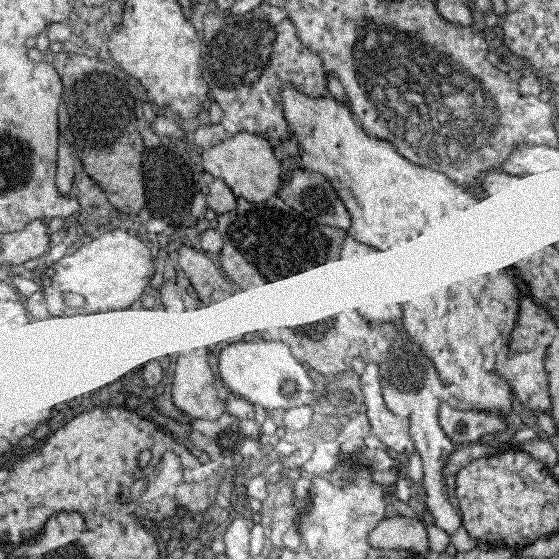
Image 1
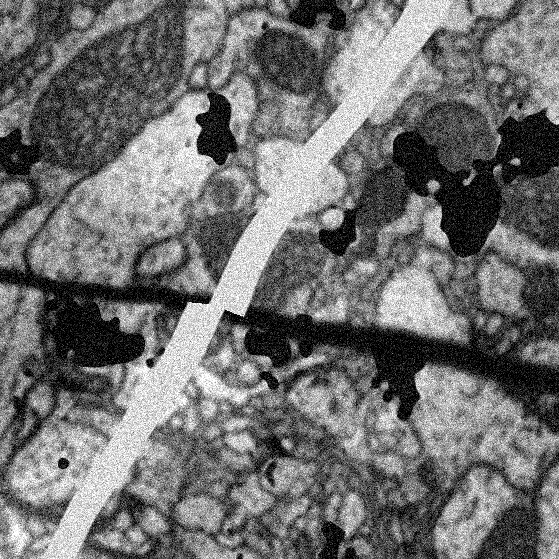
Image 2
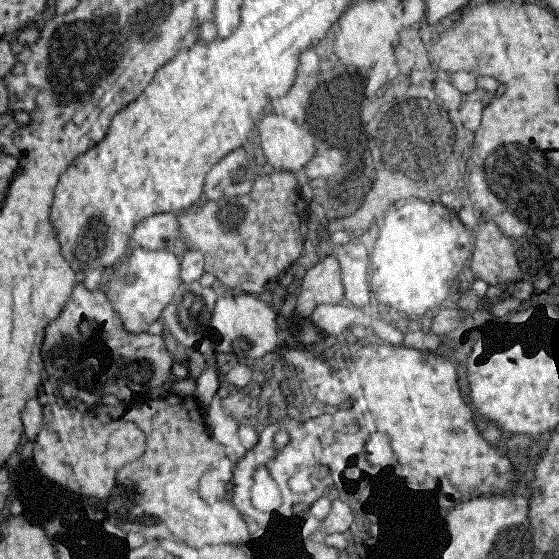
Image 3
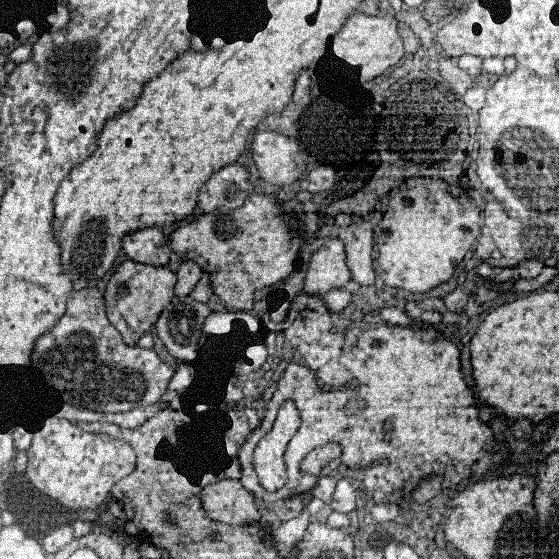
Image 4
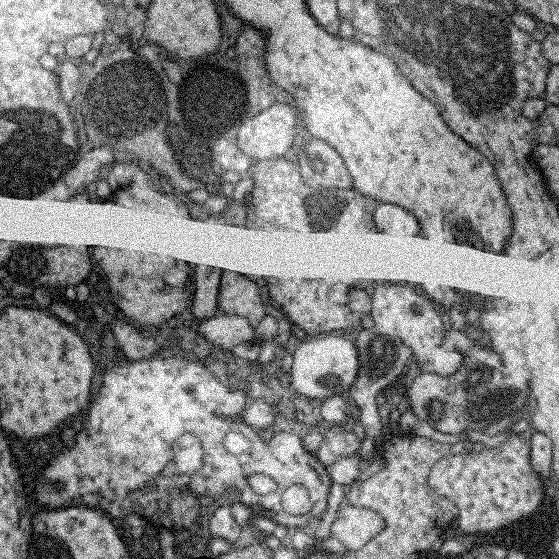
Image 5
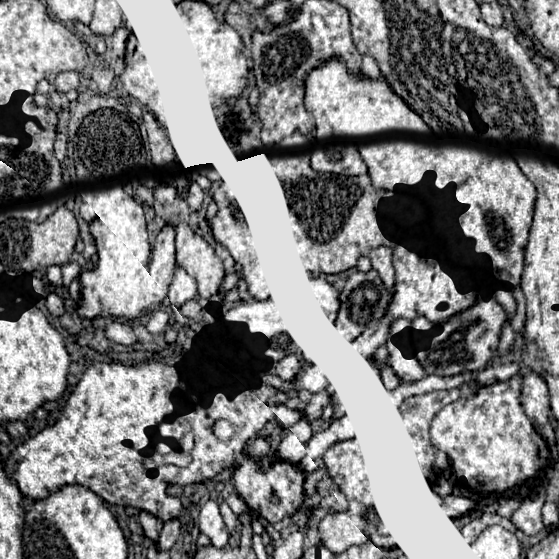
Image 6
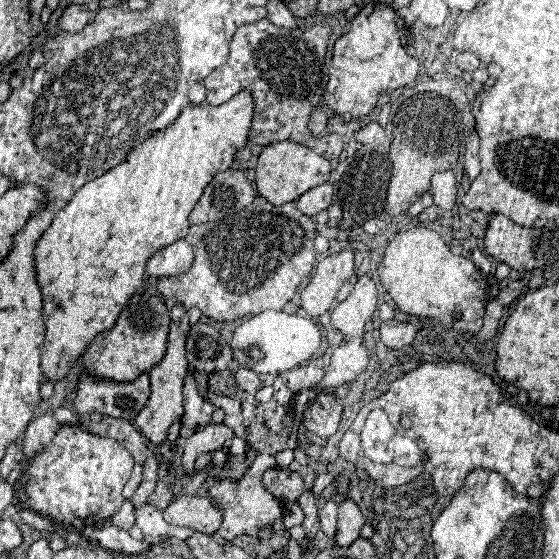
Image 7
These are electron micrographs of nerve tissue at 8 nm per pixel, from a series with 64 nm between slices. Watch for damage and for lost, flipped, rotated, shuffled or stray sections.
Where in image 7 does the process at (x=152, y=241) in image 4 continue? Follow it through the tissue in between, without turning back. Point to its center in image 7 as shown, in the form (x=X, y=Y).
(x=177, y=258)

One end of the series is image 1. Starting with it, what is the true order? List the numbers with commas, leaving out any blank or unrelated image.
1, 7, 2, 6, 5, 3, 4

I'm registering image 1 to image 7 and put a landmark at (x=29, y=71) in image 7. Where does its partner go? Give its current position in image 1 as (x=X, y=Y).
(x=505, y=67)

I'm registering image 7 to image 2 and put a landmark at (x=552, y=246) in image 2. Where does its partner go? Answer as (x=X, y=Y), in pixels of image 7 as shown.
(x=558, y=208)

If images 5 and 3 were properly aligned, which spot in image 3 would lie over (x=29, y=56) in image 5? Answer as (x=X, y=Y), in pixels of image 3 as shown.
(x=512, y=90)

